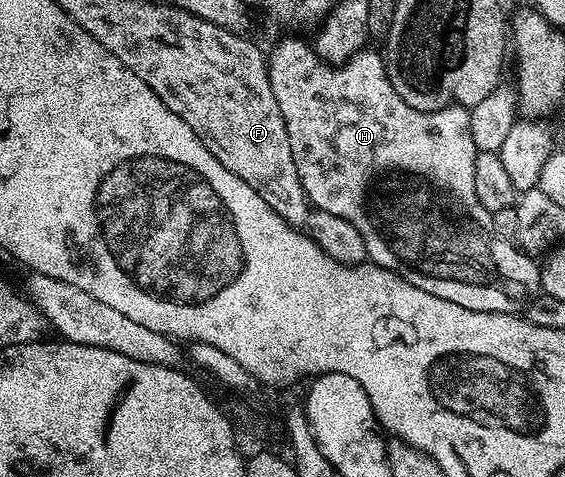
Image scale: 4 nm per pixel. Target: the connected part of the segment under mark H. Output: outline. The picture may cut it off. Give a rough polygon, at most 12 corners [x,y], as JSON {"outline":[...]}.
{"outline":[[379,52],[266,53],[315,208],[367,260],[516,313],[541,266],[492,241],[471,115],[418,111]]}

